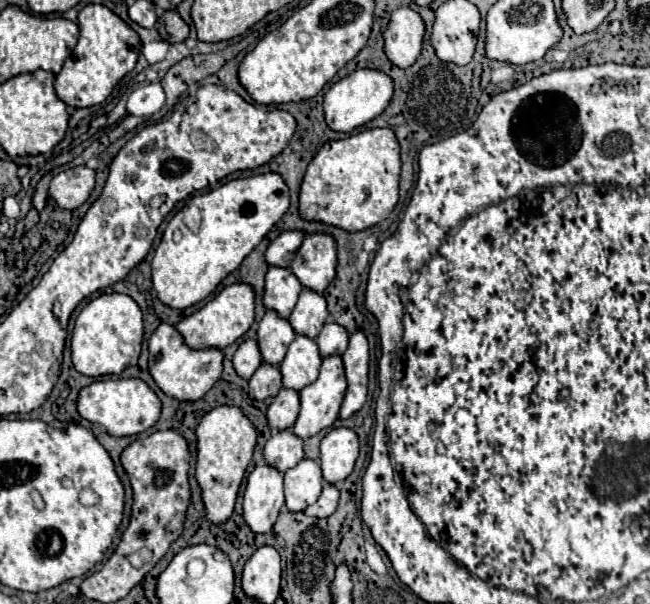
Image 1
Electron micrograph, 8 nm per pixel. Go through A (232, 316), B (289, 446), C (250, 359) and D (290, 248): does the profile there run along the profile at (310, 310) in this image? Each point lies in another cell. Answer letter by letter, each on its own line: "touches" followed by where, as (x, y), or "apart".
A: apart
B: apart
C: apart
D: apart

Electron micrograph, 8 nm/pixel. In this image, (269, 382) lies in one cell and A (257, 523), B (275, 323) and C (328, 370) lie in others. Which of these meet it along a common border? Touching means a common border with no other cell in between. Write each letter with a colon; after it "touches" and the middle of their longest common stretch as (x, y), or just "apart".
A: apart
B: touches (270, 364)
C: apart

